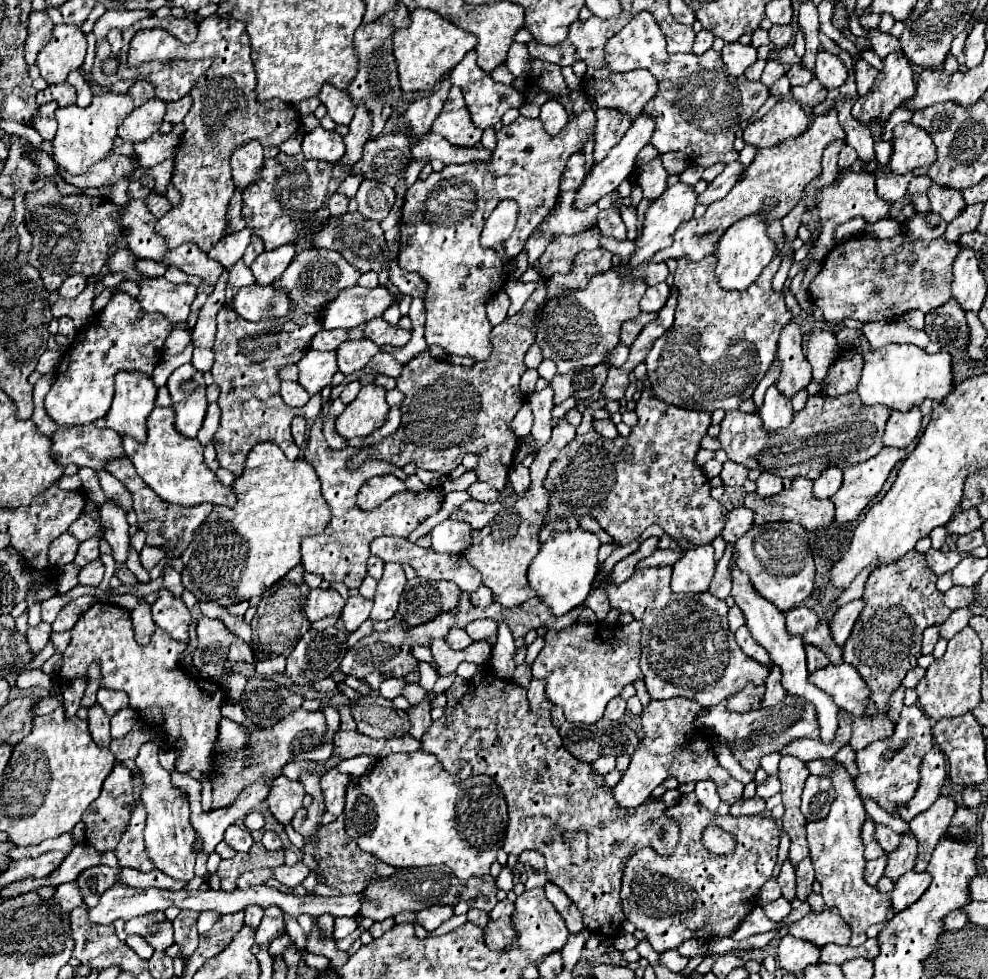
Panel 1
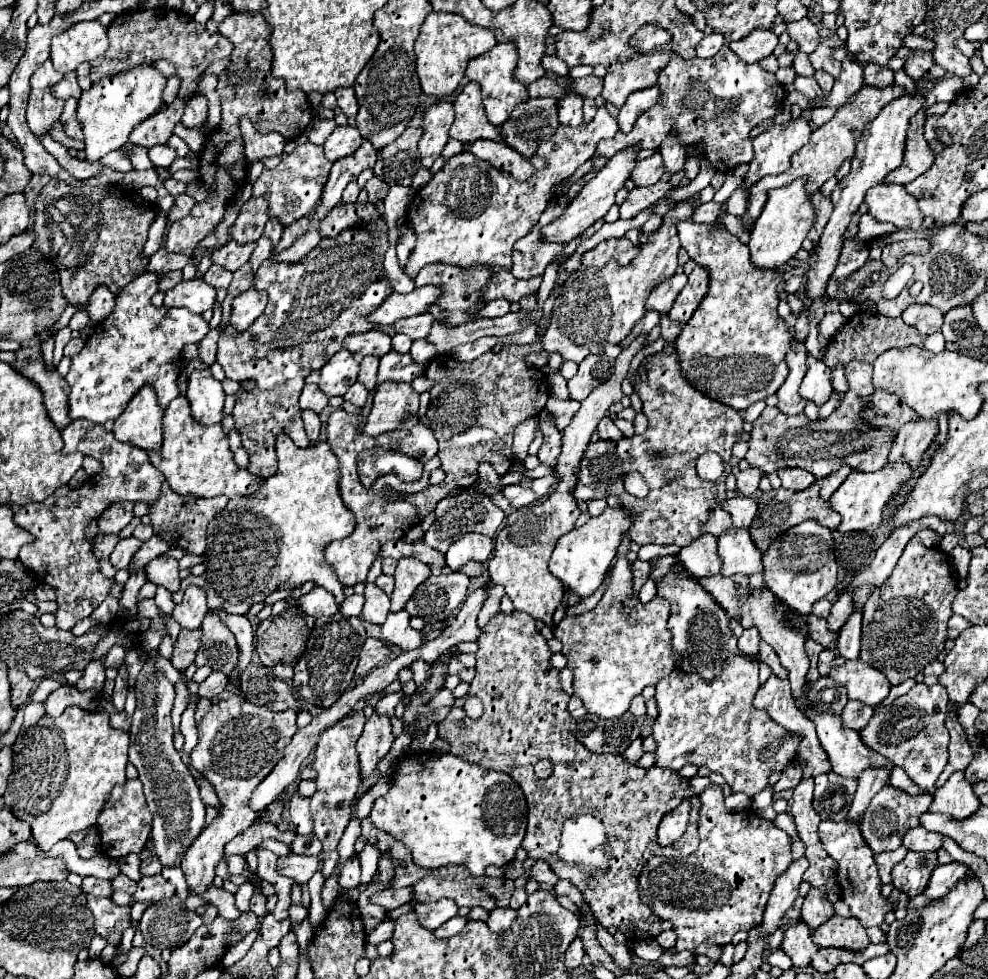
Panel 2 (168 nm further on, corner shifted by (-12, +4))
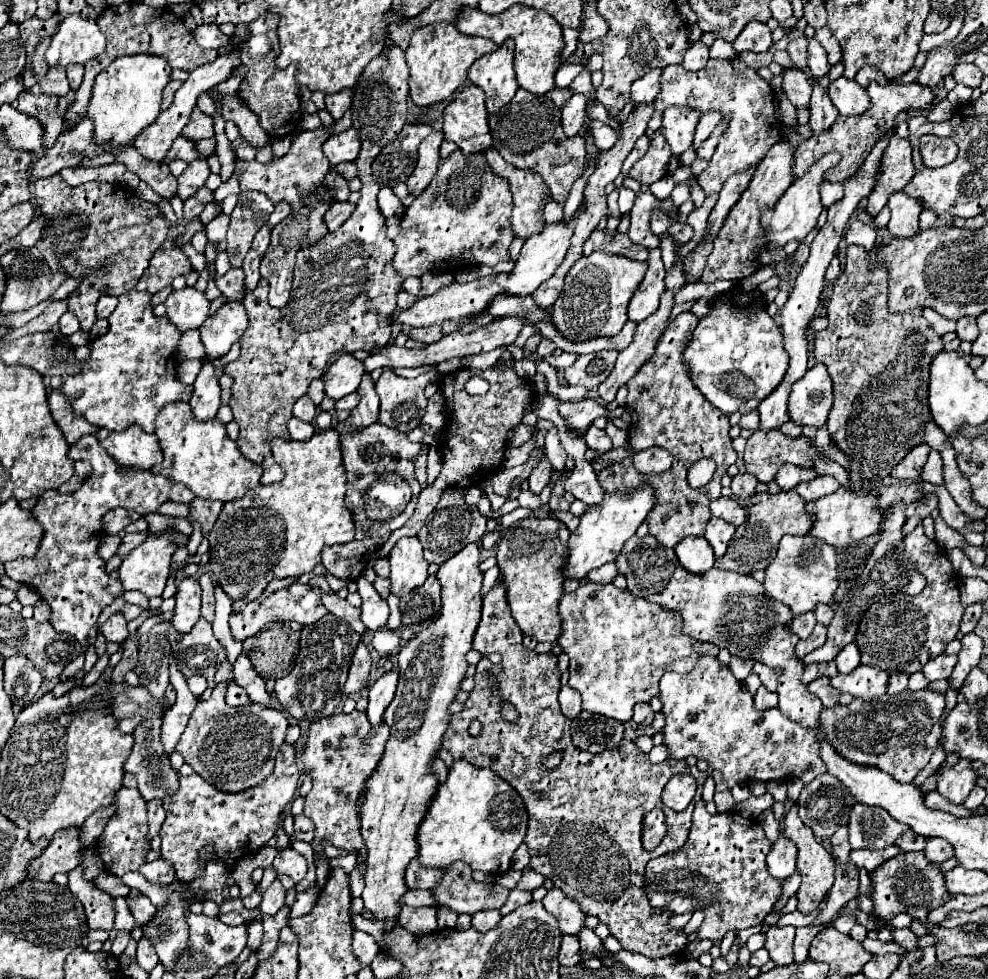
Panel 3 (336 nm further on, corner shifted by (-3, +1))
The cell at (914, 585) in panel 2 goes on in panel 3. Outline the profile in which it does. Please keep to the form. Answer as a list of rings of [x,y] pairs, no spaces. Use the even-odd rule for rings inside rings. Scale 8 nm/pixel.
[[[921,525],[905,537],[905,555],[917,559],[917,569],[927,577],[927,587],[915,597],[897,593],[887,597],[885,603],[873,603],[859,623],[855,643],[861,649],[861,663],[881,667],[889,673],[903,671],[911,675],[941,655],[947,643],[957,637],[965,607],[959,599],[959,575],[953,571],[945,549],[929,539]]]

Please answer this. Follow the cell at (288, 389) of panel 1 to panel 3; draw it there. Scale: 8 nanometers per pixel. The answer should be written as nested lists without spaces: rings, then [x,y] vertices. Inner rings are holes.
[[[303,395],[303,397],[295,403],[295,407],[293,407],[293,415],[295,415],[297,419],[301,419],[301,421],[313,423],[315,417],[317,417],[317,407],[313,405],[313,401],[311,401],[307,395]]]

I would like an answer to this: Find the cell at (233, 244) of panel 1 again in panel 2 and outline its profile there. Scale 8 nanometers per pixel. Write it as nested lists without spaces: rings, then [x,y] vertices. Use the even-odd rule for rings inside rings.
[[[230,240],[226,246],[218,248],[212,256],[212,260],[216,264],[222,264],[228,270],[238,270],[242,264],[246,264],[250,260],[250,254],[254,252],[256,242],[246,242],[246,244],[238,244],[236,240]]]

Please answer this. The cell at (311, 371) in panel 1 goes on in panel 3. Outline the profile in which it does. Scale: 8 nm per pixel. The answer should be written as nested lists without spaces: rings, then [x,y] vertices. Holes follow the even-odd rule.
[[[351,353],[341,355],[337,359],[337,363],[329,369],[329,373],[321,377],[325,383],[325,395],[329,395],[333,399],[341,399],[341,397],[357,391],[363,373],[365,373],[363,361],[355,359]]]

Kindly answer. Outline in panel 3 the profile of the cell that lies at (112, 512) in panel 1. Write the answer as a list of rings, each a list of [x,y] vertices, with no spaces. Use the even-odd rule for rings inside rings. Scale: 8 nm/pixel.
[[[115,613],[113,617],[109,617],[103,625],[101,625],[101,633],[105,635],[107,643],[123,643],[129,635],[127,631],[127,621],[123,617],[123,613]]]

